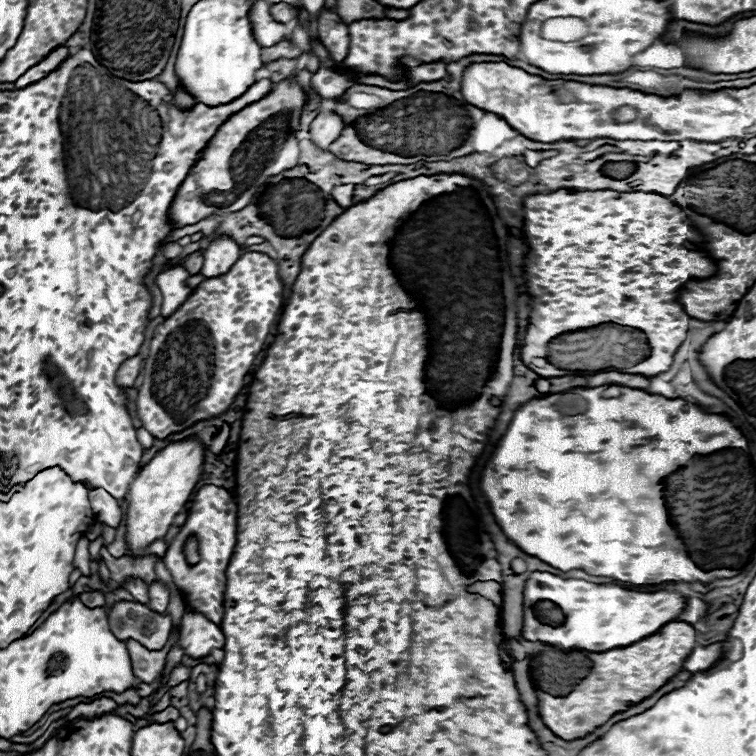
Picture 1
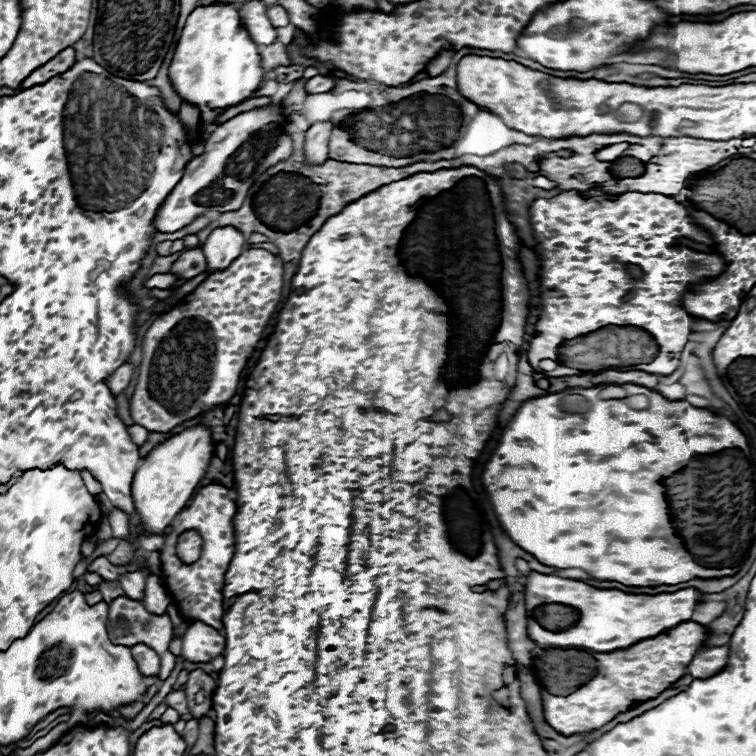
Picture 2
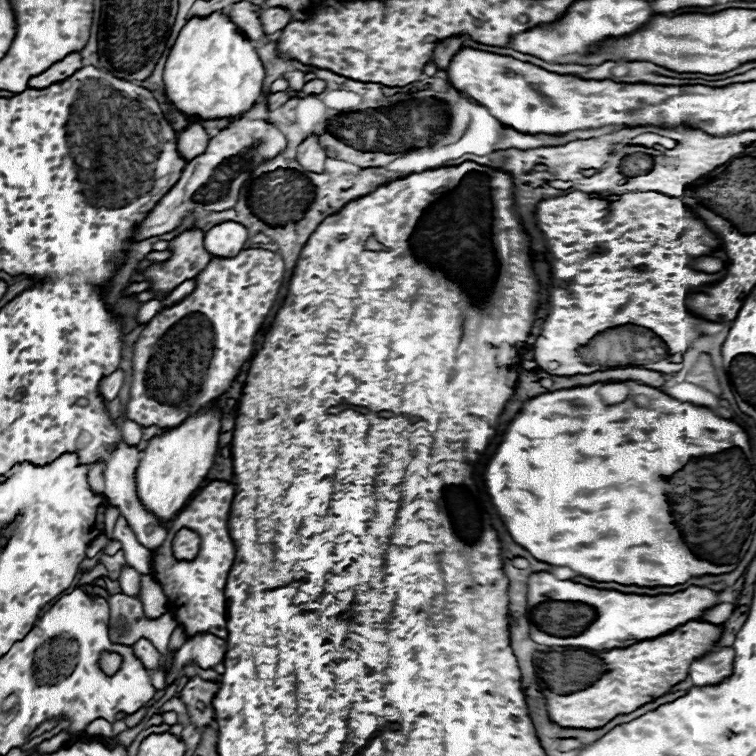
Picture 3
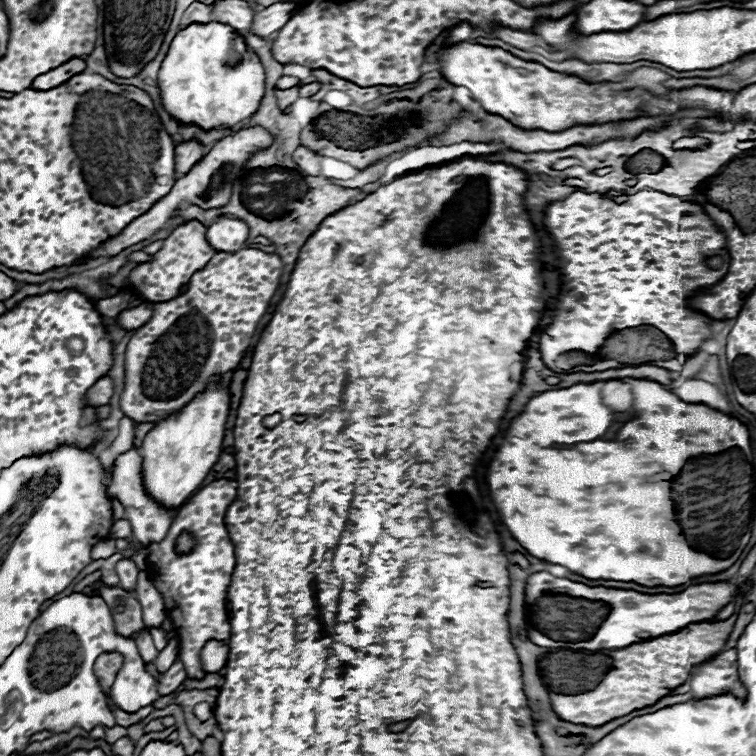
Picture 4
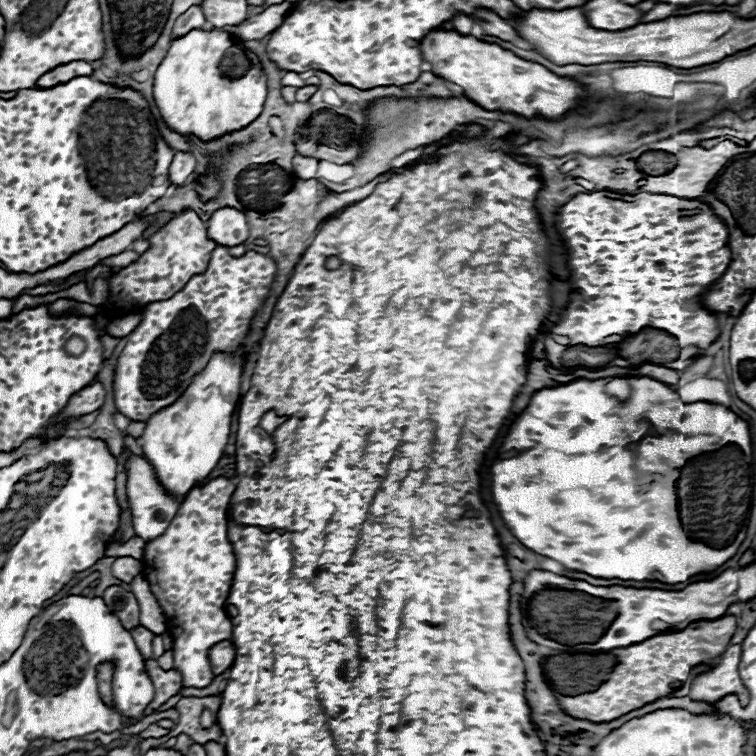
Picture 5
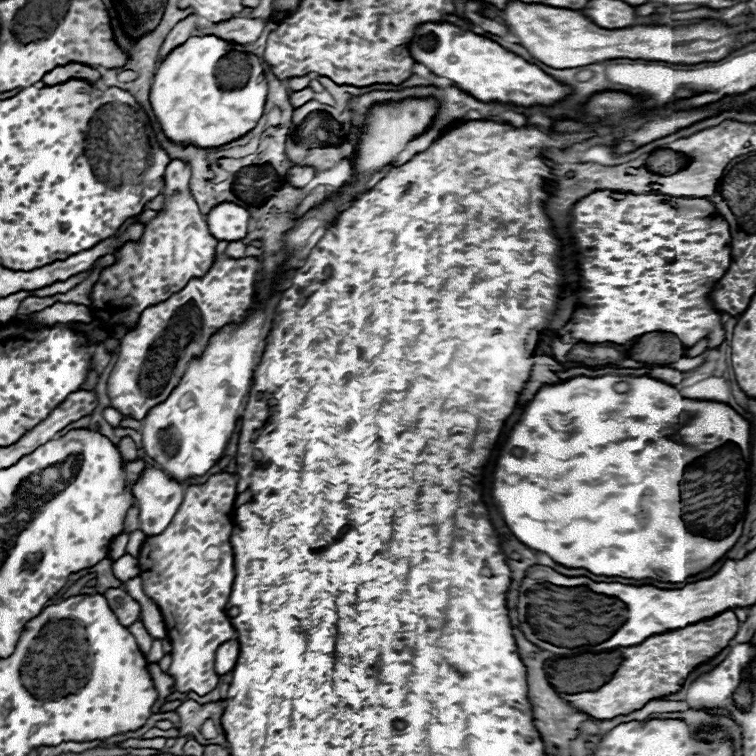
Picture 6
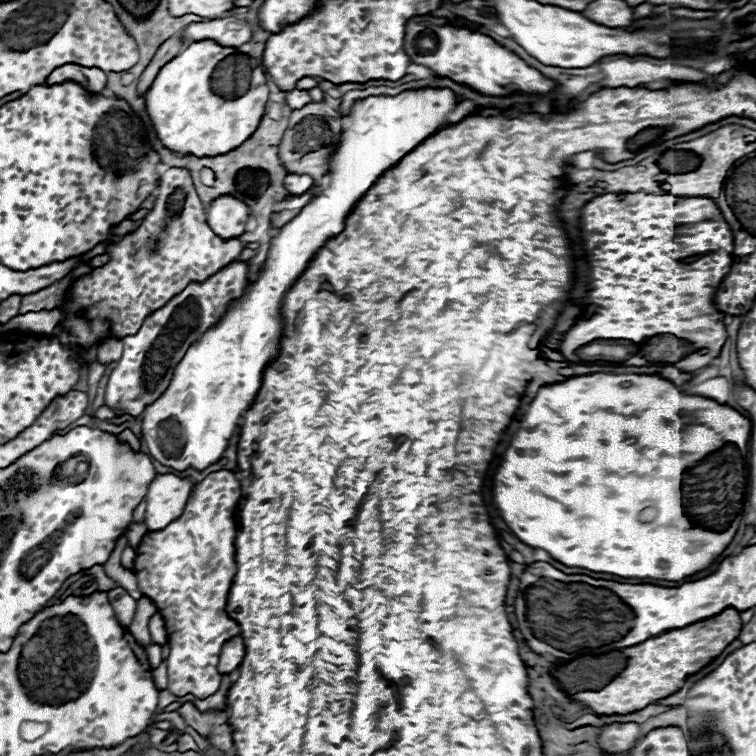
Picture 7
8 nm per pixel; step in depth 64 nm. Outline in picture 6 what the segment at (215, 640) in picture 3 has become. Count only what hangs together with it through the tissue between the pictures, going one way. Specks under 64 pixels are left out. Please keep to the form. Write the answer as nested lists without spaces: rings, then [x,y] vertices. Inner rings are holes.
[[[228,640],[226,644],[222,644],[222,648],[218,648],[216,652],[216,662],[214,662],[214,670],[218,674],[228,674],[232,672],[232,668],[236,666],[240,654],[240,646],[236,640]],[[148,664],[148,668],[150,668],[150,674],[152,674],[152,680],[154,680],[154,686],[156,686],[156,692],[158,692],[158,702],[154,704],[154,708],[152,708],[152,712],[156,714],[158,710],[160,710],[160,706],[162,706],[162,702],[164,702],[164,698],[168,696],[168,694],[172,694],[174,692],[174,680],[168,676],[168,674],[162,674],[162,670],[158,668],[158,664]]]

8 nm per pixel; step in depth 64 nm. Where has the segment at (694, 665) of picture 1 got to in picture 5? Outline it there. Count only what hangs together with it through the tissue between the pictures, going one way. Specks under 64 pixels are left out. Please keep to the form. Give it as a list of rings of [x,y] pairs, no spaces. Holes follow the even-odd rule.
[[[734,644],[722,656],[722,662],[694,678],[690,688],[690,698],[696,702],[718,702],[728,696],[732,690],[738,690],[738,664],[742,656],[742,646]]]

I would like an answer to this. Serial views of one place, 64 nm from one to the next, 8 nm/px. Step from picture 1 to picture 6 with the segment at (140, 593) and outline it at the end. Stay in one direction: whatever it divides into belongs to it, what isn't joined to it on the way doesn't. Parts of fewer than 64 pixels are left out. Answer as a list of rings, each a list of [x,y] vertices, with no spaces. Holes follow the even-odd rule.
[[[124,554],[124,556],[120,557],[120,560],[114,562],[112,570],[114,570],[114,576],[118,580],[134,578],[134,576],[138,576],[138,560],[134,556],[130,556],[130,554]]]

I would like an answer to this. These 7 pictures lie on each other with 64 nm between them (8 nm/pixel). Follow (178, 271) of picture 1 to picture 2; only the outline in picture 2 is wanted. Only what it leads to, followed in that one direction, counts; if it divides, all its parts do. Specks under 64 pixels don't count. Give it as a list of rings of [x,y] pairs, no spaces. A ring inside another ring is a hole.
[[[156,274],[144,282],[144,286],[148,289],[162,288],[162,290],[174,290],[174,284],[176,284],[176,276],[172,274]]]

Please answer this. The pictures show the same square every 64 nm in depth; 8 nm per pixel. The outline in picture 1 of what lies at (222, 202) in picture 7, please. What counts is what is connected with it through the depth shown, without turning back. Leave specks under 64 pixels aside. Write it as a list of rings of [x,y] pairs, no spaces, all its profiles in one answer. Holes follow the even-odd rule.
[[[218,234],[204,250],[204,268],[200,274],[204,278],[226,274],[232,268],[232,264],[240,258],[240,254],[242,254],[242,248],[236,240],[232,240],[230,236]]]

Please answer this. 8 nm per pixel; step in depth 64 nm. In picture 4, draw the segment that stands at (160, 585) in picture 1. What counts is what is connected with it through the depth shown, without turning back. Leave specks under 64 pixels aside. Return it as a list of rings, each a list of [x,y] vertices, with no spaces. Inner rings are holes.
[[[146,572],[138,574],[138,582],[134,588],[134,596],[138,598],[140,606],[142,606],[142,620],[146,626],[162,626],[166,612],[164,612],[164,600],[160,596],[160,592],[154,588],[154,584],[148,580]]]

